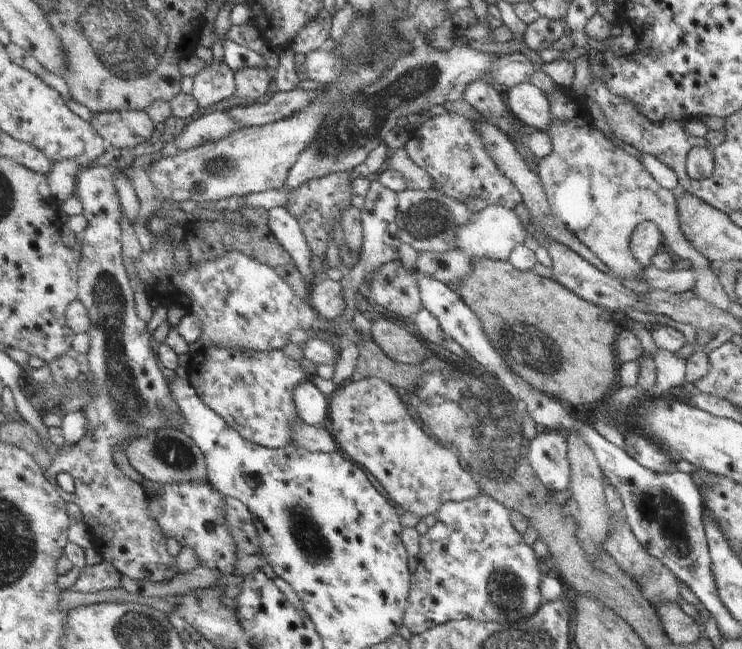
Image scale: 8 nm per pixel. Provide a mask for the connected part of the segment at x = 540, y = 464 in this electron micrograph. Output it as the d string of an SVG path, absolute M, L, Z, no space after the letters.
M544 429L529 443L527 454L536 478L549 492L569 490L569 463L564 434Z

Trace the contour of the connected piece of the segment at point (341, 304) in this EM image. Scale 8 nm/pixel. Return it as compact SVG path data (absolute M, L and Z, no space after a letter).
M329 278L318 281L313 285L310 304L325 320L336 320L339 316L343 316L347 301L341 282Z

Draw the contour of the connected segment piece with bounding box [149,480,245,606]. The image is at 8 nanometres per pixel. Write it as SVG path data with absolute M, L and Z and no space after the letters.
M183 482L183 484L165 484L165 486L158 486L154 492L149 491L151 497L151 516L155 518L155 522L159 522L159 528L163 530L163 534L167 534L167 539L172 538L182 547L191 546L195 548L195 552L199 554L199 564L203 562L207 568L223 568L223 578L221 584L227 584L231 590L227 590L225 598L229 606L235 606L235 596L239 596L241 592L241 584L245 574L231 574L229 570L233 568L237 556L235 556L235 540L229 536L229 524L225 518L225 502L223 498L224 493L221 493L213 484L207 482Z

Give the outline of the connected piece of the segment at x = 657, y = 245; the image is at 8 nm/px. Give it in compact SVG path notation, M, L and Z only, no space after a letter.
M641 222L629 236L629 252L639 266L649 266L651 256L663 248L663 237L654 222Z

